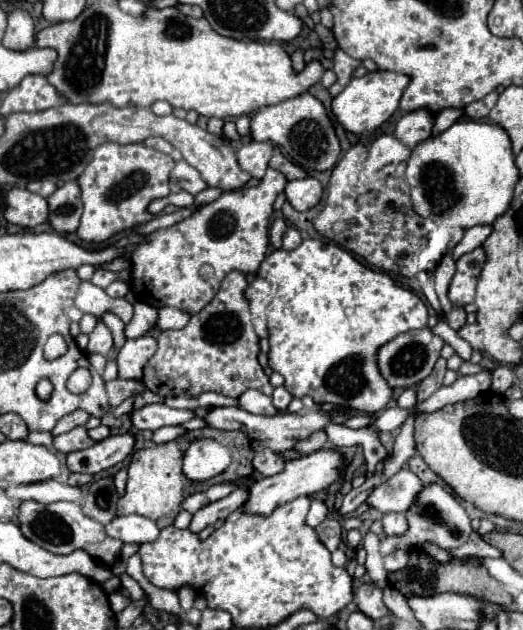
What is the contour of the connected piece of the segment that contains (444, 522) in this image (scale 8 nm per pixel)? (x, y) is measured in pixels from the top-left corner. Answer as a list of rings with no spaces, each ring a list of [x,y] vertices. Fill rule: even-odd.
[[[432,484],[432,486],[426,486],[420,494],[418,494],[418,500],[412,504],[412,508],[406,512],[406,518],[408,518],[408,532],[404,536],[388,536],[380,542],[380,556],[388,556],[392,554],[394,550],[406,550],[406,552],[412,552],[412,550],[418,550],[424,542],[436,542],[440,548],[446,548],[446,550],[454,550],[458,546],[462,546],[468,536],[472,534],[472,528],[470,528],[470,518],[466,514],[466,510],[460,506],[460,502],[450,494],[446,492],[442,486],[438,484]]]

